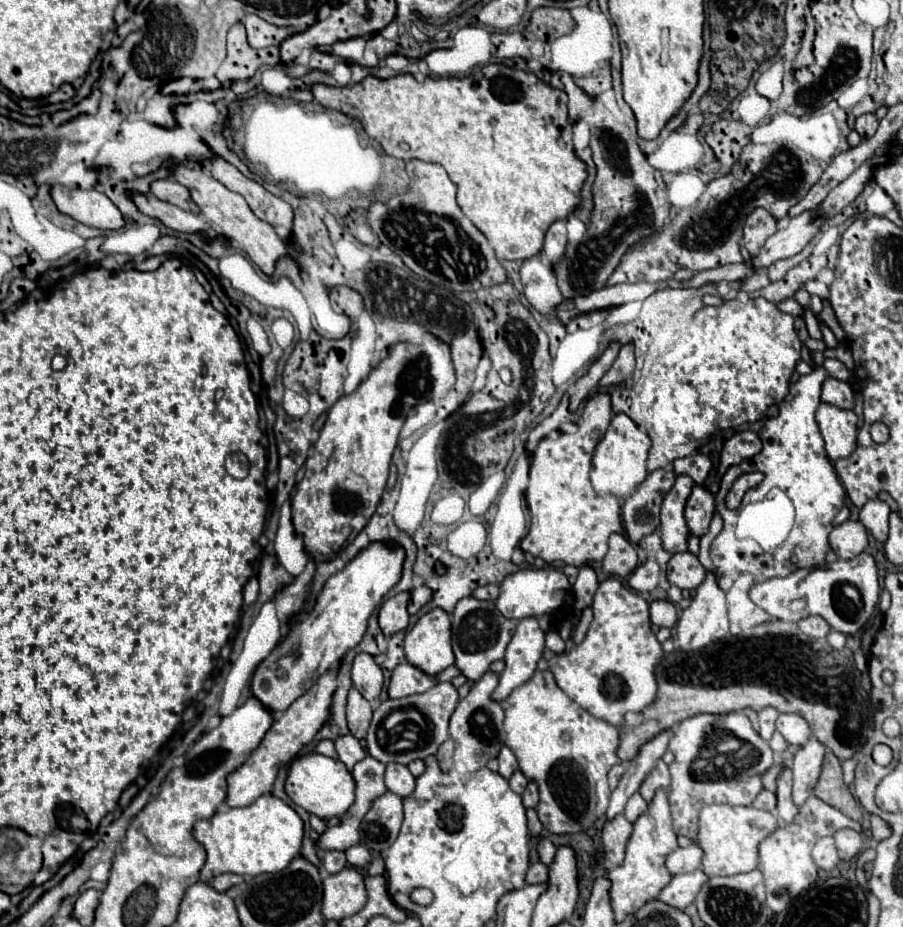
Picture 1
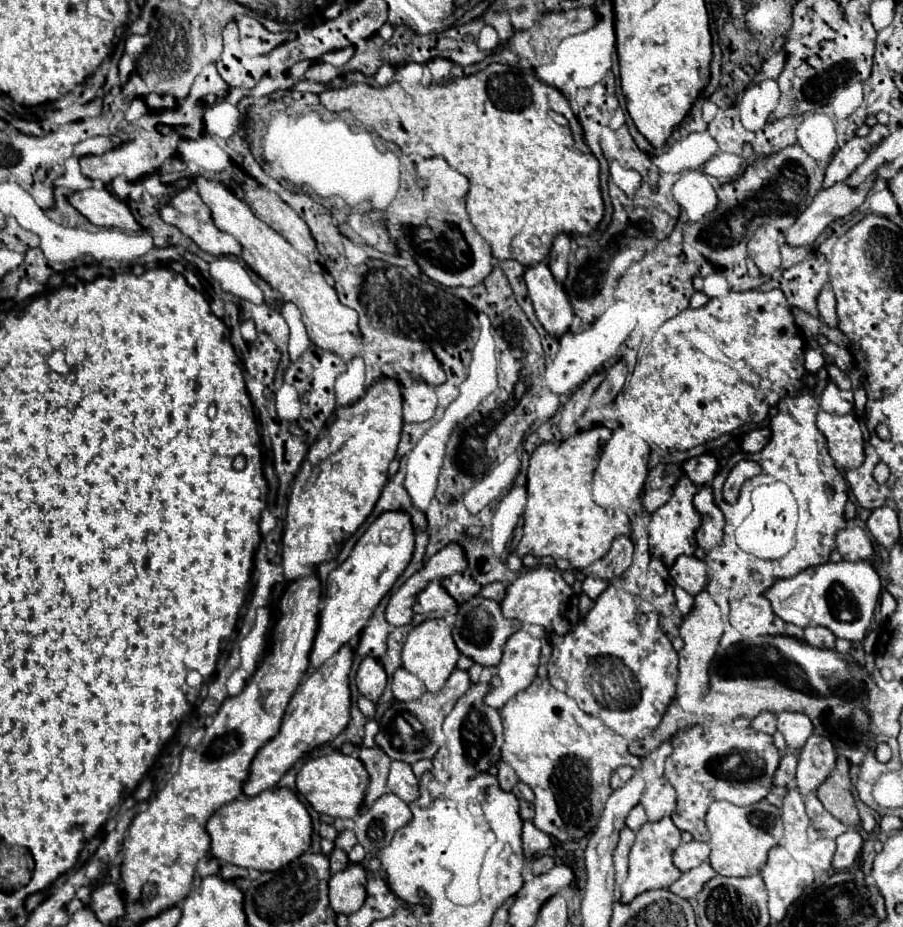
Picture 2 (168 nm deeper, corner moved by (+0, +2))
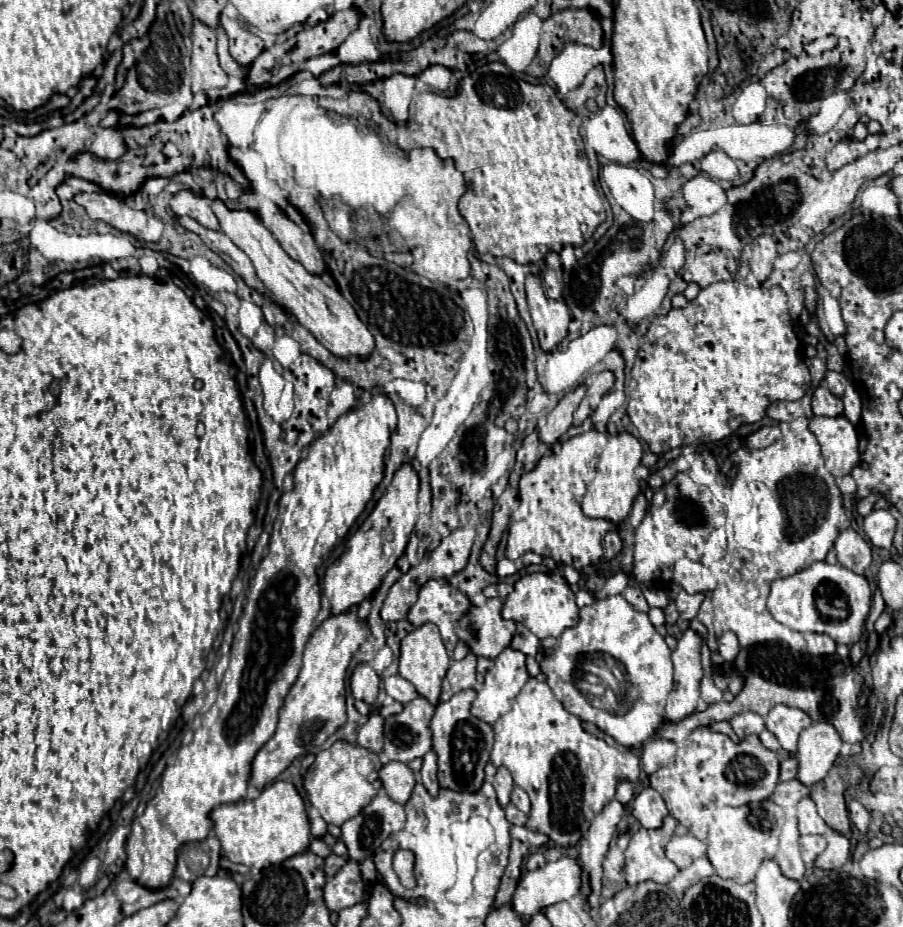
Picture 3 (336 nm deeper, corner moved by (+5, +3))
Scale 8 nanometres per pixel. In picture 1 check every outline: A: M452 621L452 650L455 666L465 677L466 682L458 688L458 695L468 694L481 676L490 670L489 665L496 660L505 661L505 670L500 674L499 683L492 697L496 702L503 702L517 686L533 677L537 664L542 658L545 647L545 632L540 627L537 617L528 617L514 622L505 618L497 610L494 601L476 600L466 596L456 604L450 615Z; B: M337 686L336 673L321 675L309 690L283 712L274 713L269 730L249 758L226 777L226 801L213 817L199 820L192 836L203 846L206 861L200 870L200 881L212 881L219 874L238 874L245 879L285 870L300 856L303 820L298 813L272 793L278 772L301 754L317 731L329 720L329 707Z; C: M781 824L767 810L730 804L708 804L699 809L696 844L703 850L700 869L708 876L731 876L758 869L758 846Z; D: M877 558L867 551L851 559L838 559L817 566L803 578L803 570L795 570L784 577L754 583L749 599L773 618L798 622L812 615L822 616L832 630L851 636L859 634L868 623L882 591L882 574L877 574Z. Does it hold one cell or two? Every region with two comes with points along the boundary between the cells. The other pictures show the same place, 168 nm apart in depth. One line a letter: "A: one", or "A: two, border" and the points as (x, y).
A: two, border (516, 622), (505, 648), (504, 658)
B: two, border (271, 793), (263, 793), (249, 805), (244, 806), (231, 807), (225, 801)
C: one
D: one

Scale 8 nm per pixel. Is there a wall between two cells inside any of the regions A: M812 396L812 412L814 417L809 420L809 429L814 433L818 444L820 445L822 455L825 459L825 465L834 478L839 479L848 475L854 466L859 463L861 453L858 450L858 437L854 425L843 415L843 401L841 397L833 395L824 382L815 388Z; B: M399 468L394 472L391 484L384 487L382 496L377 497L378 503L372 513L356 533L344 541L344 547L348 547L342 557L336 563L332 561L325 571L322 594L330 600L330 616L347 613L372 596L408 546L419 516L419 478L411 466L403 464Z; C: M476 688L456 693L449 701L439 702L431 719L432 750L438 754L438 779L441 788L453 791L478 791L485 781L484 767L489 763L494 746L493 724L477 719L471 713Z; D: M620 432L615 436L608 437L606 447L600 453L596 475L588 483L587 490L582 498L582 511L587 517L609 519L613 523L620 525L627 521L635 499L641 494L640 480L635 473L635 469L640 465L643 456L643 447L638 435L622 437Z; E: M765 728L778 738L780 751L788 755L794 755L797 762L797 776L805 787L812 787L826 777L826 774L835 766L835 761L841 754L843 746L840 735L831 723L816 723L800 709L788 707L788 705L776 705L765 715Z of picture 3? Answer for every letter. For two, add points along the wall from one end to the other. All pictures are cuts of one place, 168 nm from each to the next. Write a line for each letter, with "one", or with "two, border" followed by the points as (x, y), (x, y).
A: two, border (842, 415), (828, 416), (815, 416)
B: one
C: one
D: one
E: two, border (813, 724), (807, 726), (798, 735), (794, 754)

